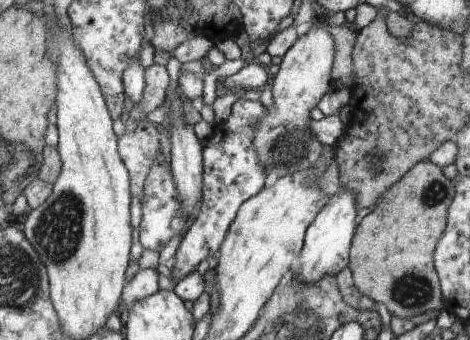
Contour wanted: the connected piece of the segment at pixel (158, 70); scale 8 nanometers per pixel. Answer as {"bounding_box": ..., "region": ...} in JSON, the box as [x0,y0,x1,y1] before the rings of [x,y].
{"bounding_box":[129,64,169,123],"region":[[[152,64],[146,70],[146,87],[143,100],[141,100],[139,105],[133,106],[129,116],[138,123],[148,120],[145,117],[165,102],[167,88],[169,88],[167,66]]]}

